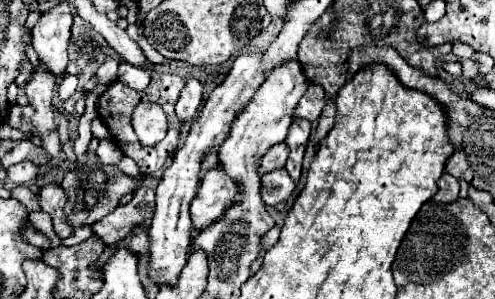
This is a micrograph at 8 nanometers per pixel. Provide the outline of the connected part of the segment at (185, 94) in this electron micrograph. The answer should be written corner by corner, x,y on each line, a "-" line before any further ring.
188,78
186,86
180,92
180,98
176,102
176,114
180,116
180,120
184,122
184,126
190,126
190,122
194,120
200,104
202,104
202,82
196,78

